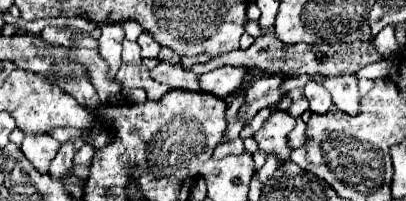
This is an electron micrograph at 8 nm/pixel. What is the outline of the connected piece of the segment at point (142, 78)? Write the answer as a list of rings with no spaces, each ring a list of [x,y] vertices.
[[[124,40],[122,66],[116,74],[116,82],[120,84],[120,88],[144,88],[150,100],[158,100],[170,90],[166,84],[152,82],[148,68],[142,64],[138,42],[130,42],[130,40]]]

